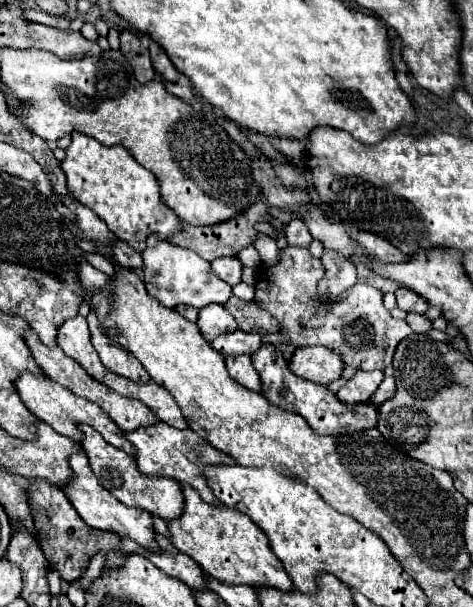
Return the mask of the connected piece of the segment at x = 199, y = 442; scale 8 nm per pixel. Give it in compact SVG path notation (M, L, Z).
M162 421L142 427L142 429L126 431L124 437L134 445L134 449L136 449L134 459L138 463L138 469L144 475L162 475L162 477L170 477L180 483L188 483L200 493L200 497L204 501L218 505L218 501L214 501L210 487L206 485L206 479L200 477L200 469L202 469L202 465L208 465L208 463L210 465L234 465L236 461L230 455L224 455L222 451L214 449L208 441L204 441L204 437L200 437L192 429L182 429L182 431L172 429L170 425L164 425Z

